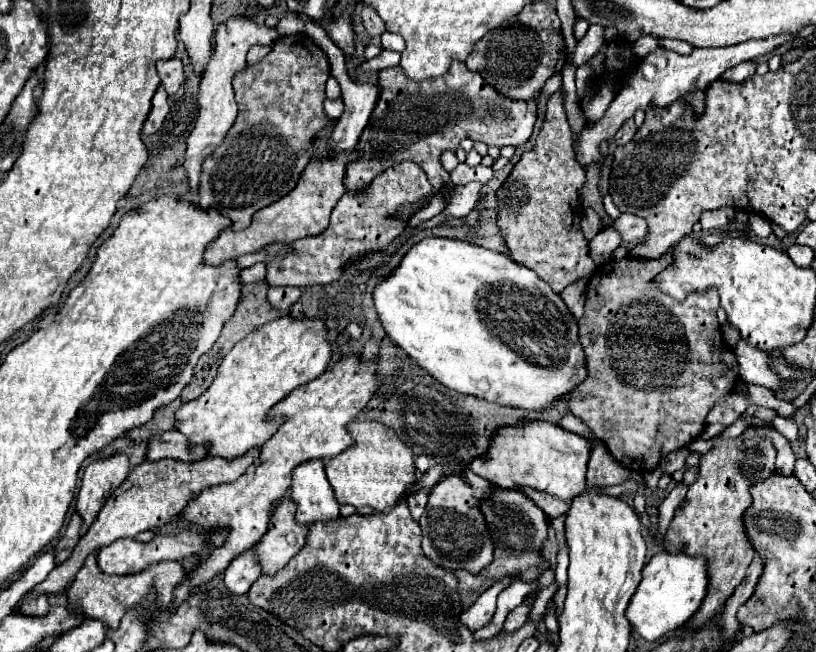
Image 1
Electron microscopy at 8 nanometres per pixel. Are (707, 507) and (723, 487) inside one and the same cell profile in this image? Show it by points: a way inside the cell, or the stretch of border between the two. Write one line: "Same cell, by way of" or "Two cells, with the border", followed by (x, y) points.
Same cell, by way of (709, 494)

